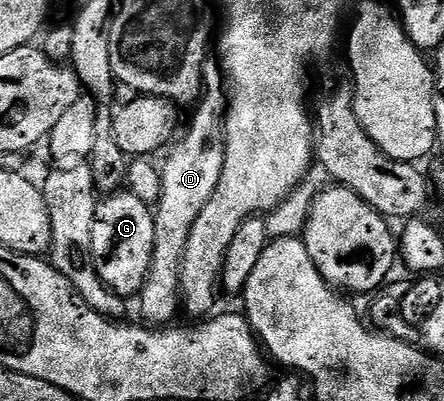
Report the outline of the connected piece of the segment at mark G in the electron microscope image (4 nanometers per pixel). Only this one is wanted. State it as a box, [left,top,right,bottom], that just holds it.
[90,190,154,298]

